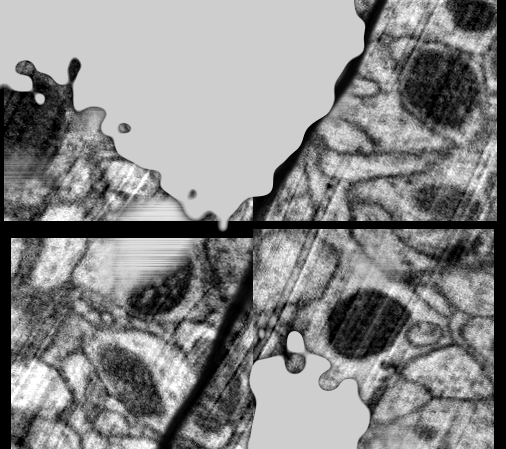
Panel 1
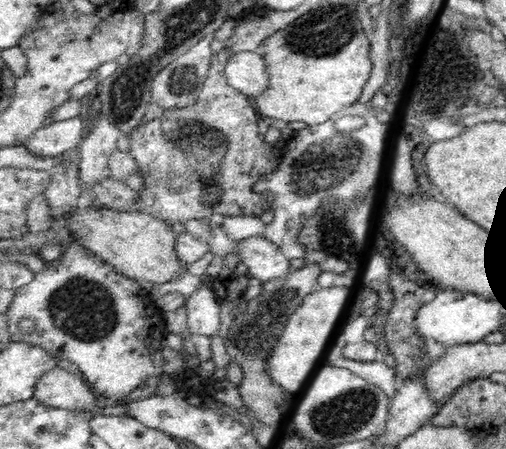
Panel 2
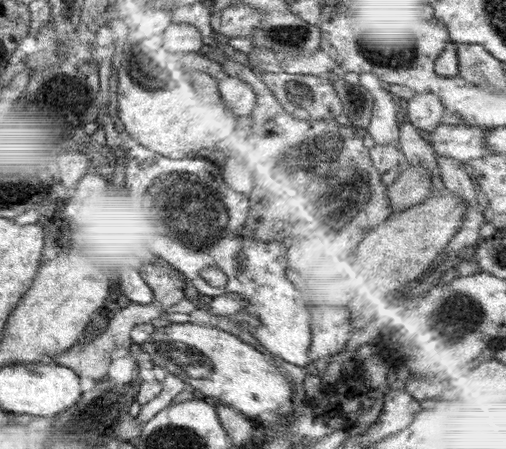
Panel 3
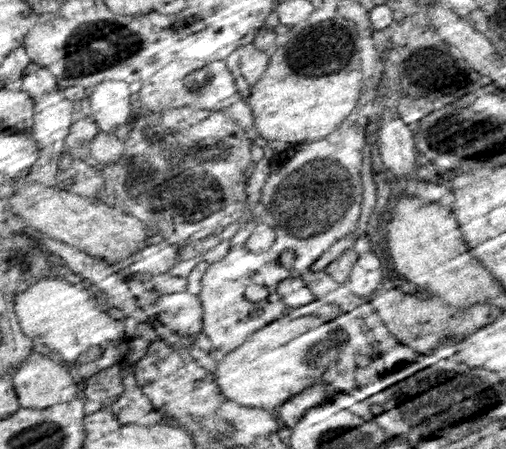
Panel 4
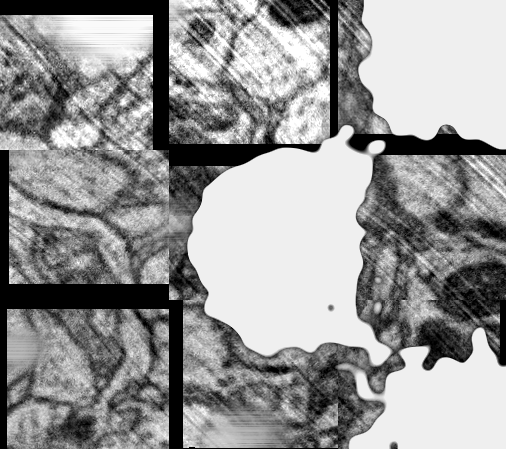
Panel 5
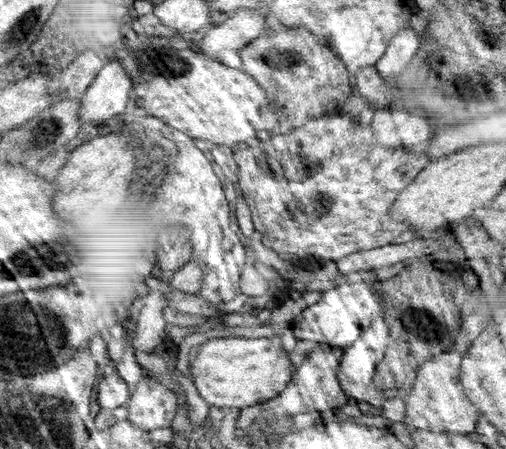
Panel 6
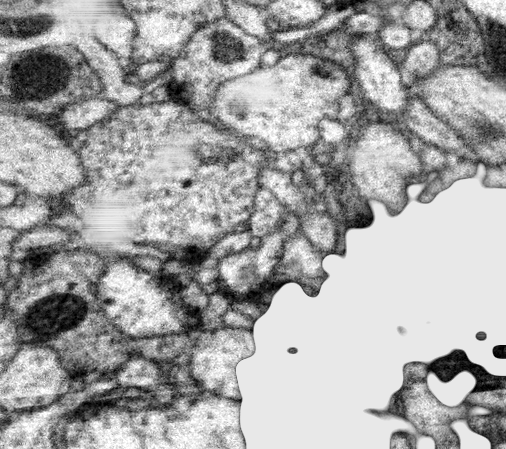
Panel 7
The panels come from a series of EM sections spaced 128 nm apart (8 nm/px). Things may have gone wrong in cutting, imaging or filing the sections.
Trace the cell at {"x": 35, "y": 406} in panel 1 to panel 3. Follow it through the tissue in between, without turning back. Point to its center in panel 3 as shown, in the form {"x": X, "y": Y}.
{"x": 43, "y": 390}

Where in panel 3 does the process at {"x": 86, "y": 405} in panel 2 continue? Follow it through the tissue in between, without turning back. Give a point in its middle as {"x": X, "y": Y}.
{"x": 490, "y": 384}

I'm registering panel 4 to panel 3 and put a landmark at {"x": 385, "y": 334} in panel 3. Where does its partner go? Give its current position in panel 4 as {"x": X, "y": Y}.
{"x": 140, "y": 333}

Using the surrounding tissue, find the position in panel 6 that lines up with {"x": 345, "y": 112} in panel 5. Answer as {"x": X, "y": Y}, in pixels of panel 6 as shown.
{"x": 135, "y": 160}

